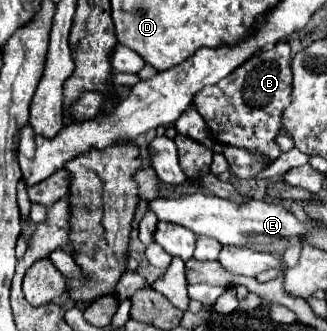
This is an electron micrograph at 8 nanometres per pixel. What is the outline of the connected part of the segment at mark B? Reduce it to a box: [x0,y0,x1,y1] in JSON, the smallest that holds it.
[192,42,292,164]

